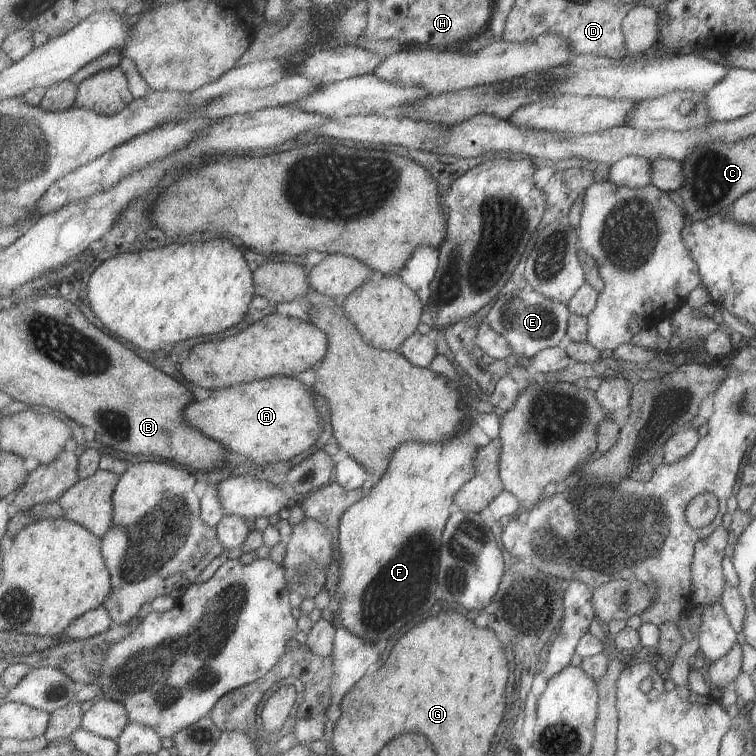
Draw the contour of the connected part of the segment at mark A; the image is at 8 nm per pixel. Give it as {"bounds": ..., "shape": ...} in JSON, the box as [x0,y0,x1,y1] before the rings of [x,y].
{"bounds":[185,377,323,467],"shape":[[[269,377],[250,383],[215,389],[204,401],[191,402],[185,410],[186,421],[203,434],[219,441],[230,451],[251,460],[255,467],[288,461],[313,446],[323,434],[323,426],[309,387],[294,377]]]}

